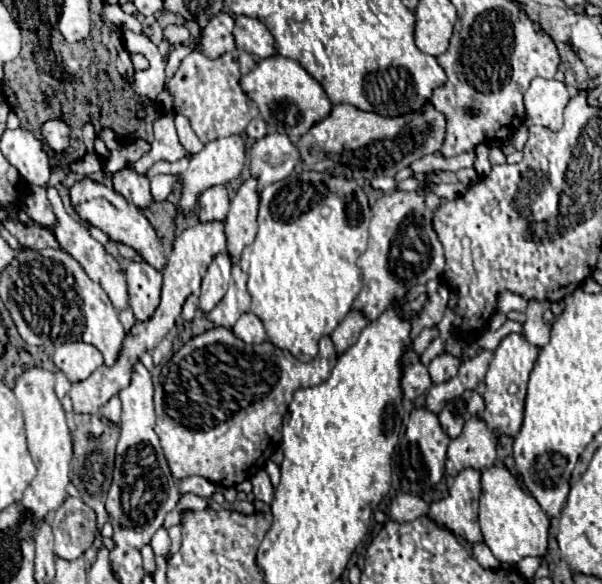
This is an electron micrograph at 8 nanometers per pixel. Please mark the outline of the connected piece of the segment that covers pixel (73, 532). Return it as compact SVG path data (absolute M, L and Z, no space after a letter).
M68 496L64 504L56 512L52 512L50 526L56 538L56 556L64 560L76 560L94 542L96 514L80 498Z

